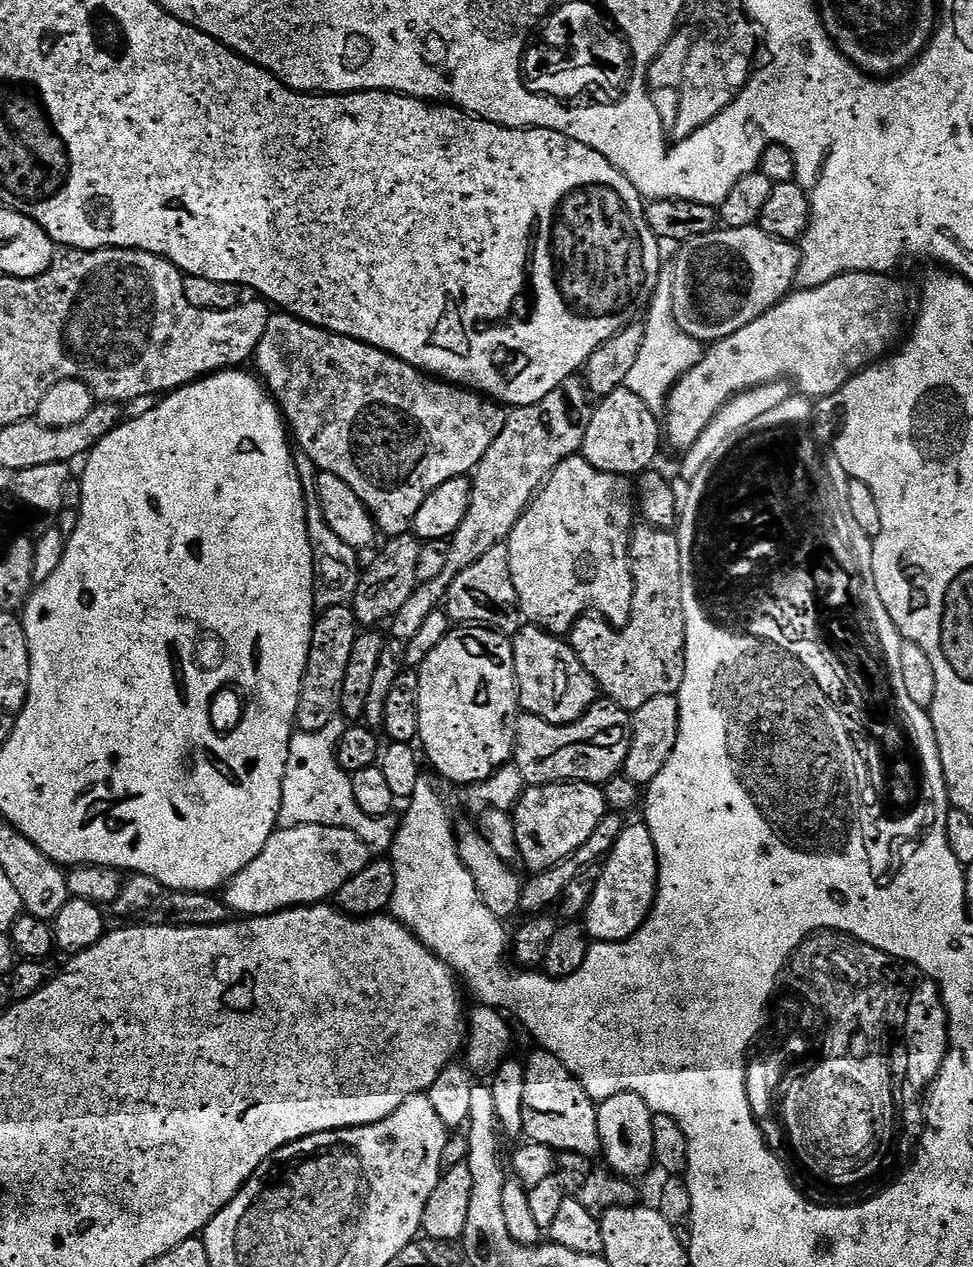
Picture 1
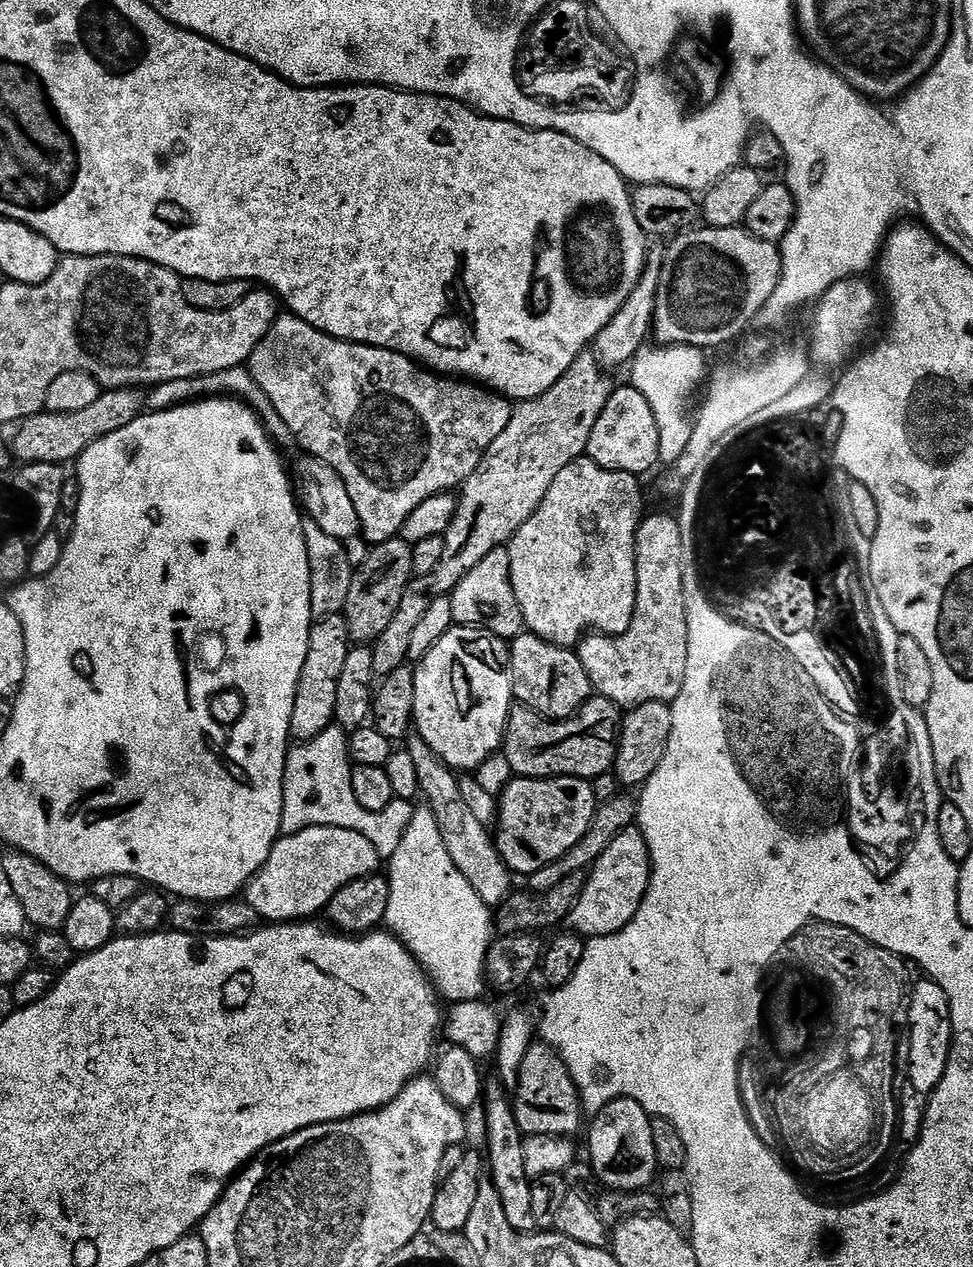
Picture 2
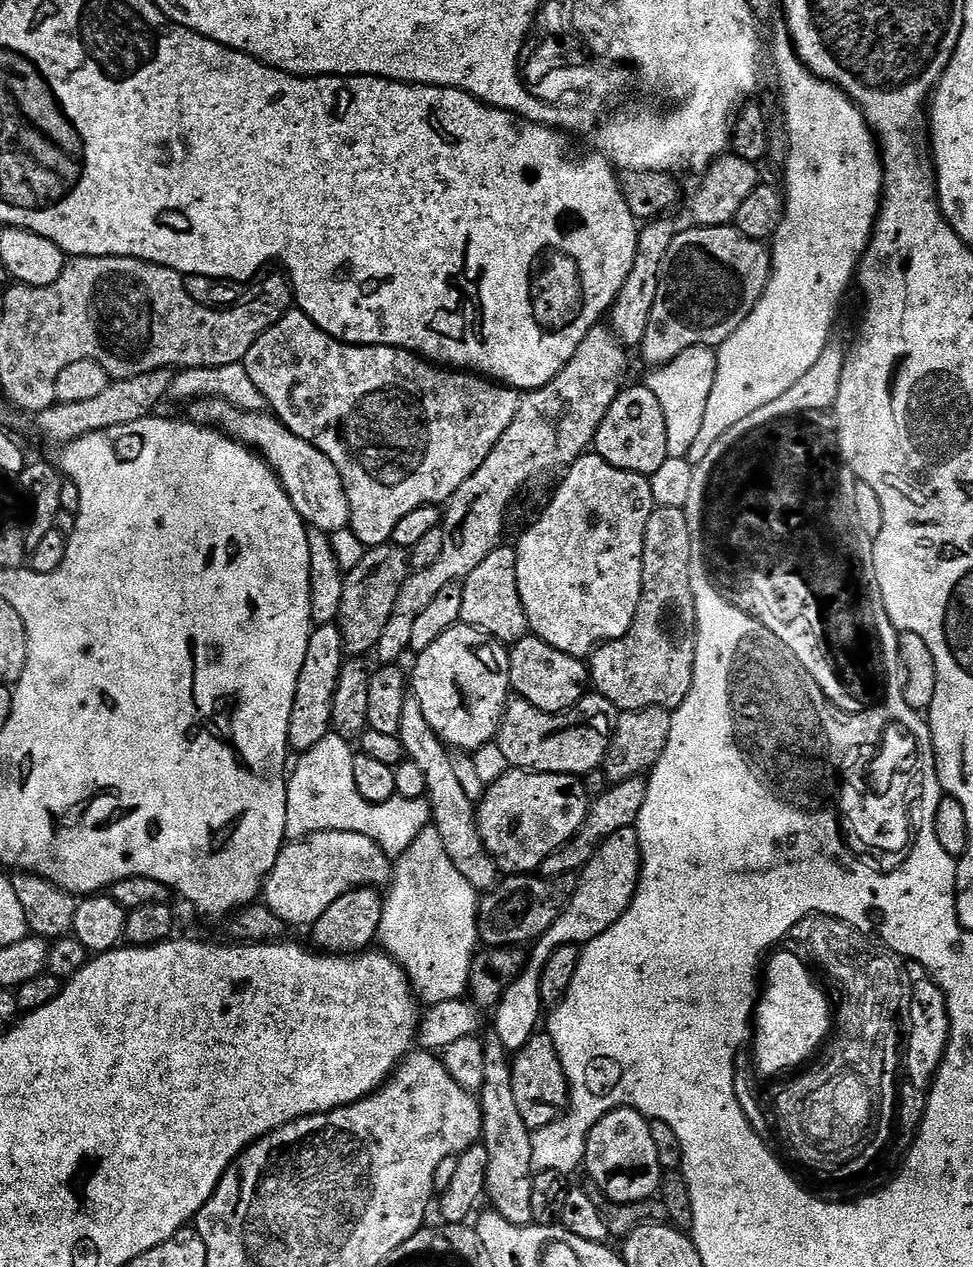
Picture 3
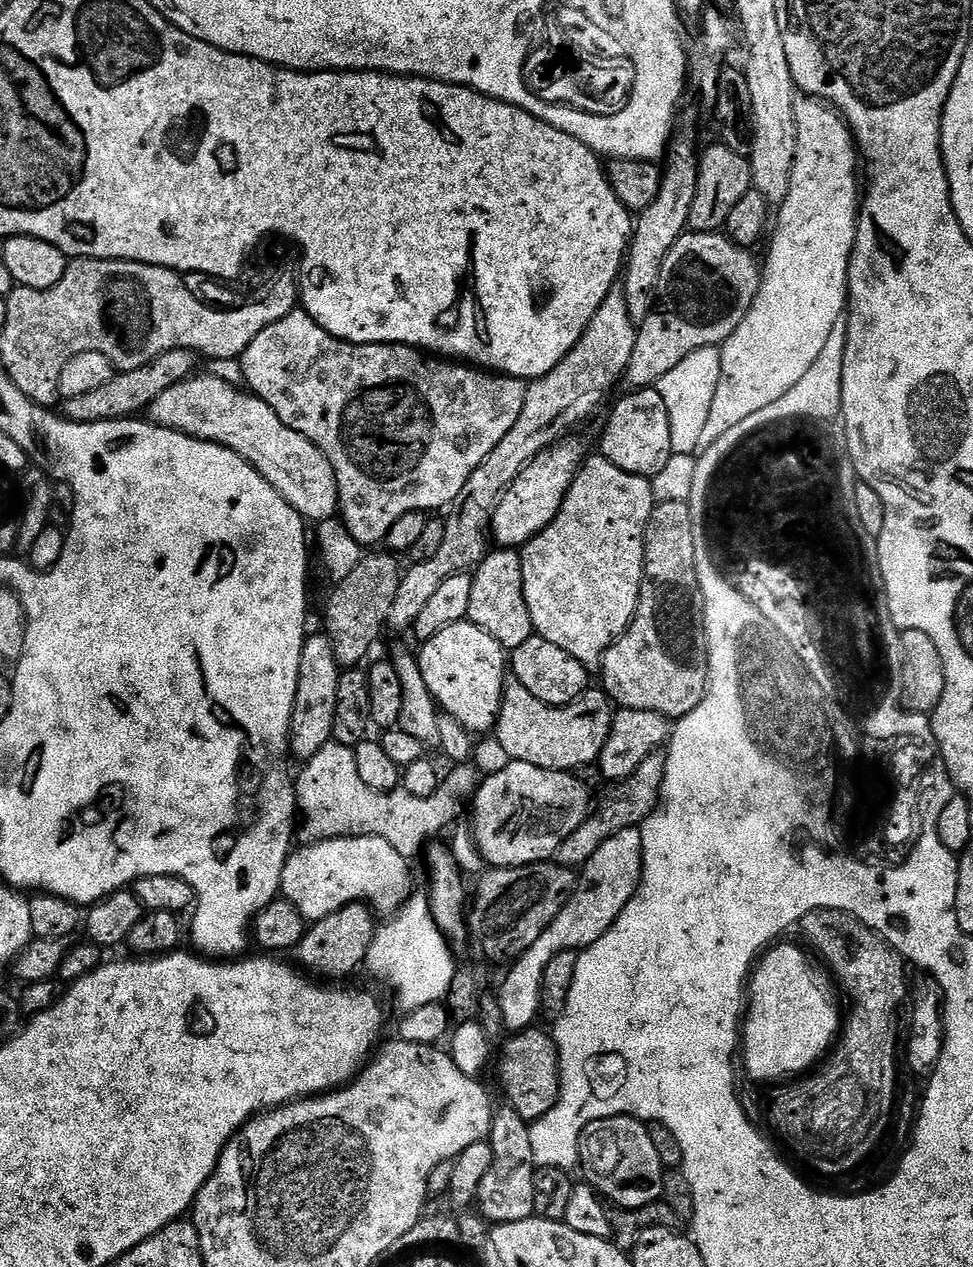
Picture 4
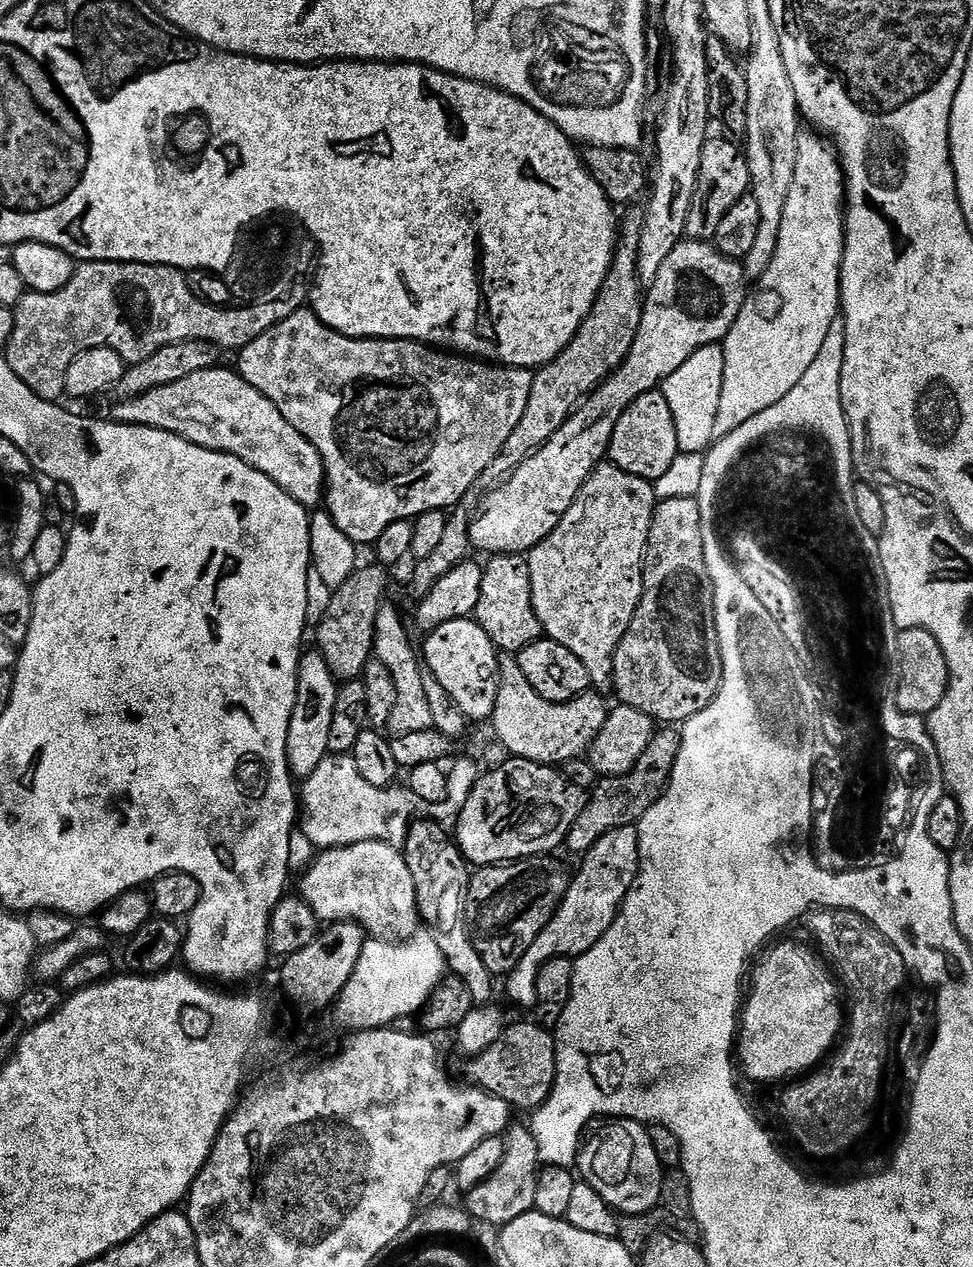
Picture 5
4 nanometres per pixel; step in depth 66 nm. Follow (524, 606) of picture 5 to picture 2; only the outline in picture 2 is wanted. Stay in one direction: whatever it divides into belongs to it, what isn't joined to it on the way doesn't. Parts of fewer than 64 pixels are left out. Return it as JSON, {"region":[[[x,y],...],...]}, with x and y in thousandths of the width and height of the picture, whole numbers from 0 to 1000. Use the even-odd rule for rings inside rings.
{"region":[[[521,432],[509,433],[471,459],[464,467],[467,490],[470,493],[482,496],[494,496],[509,502],[515,502],[523,507],[540,498],[536,481],[532,472],[528,472],[528,463],[524,459],[524,437]]]}

